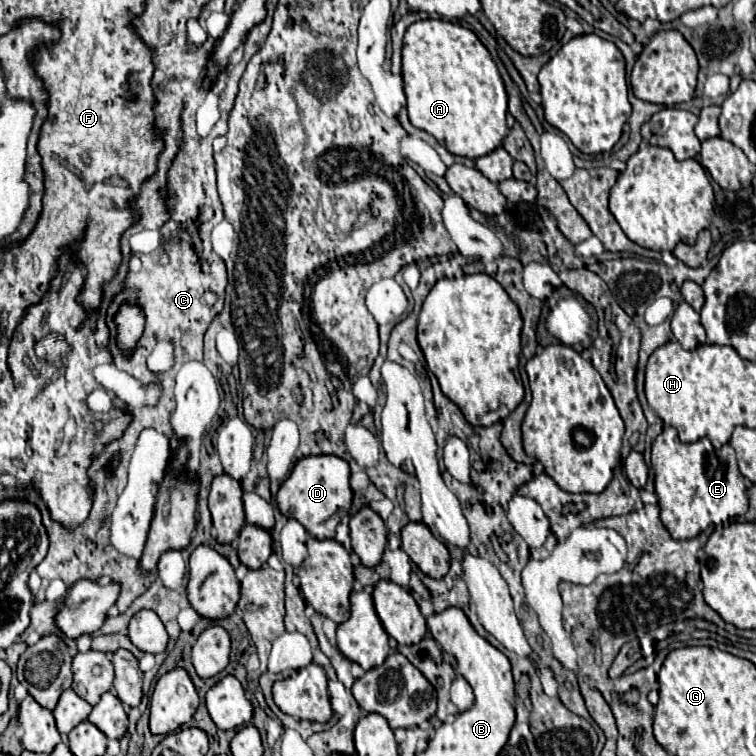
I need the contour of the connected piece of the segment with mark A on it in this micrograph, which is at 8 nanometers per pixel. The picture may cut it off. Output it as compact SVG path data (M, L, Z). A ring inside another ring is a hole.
M441 19L413 23L403 39L403 83L411 125L431 133L453 155L479 159L503 145L507 135L507 93L495 61L471 29Z

